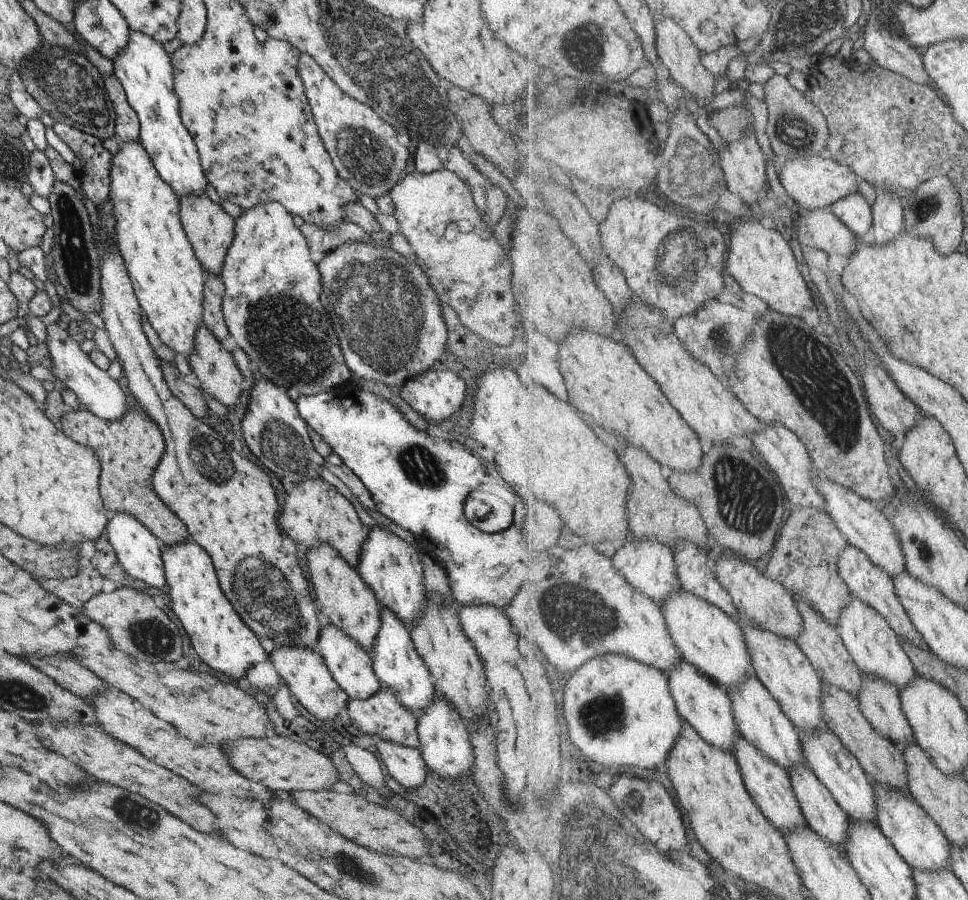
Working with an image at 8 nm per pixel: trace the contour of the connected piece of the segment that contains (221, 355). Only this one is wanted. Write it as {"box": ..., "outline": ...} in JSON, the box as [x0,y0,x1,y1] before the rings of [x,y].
{"box":[186,322,246,407],"outline":[[[202,322],[195,329],[193,342],[193,348],[186,358],[190,370],[195,373],[200,382],[200,390],[226,407],[235,404],[239,392],[246,386],[239,369],[233,363],[229,347],[220,343]]]}

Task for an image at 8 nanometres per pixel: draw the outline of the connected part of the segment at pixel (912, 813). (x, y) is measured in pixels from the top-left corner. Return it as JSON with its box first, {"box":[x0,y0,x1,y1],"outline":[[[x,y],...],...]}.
{"box":[874,782,951,871],"outline":[[[874,782],[878,810],[878,825],[883,834],[896,846],[897,852],[911,867],[924,871],[950,866],[951,842],[935,819],[921,806],[908,790],[894,789]]]}

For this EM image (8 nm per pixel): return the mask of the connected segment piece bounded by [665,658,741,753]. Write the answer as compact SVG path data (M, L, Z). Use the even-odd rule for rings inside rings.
M683 658L665 674L667 674L677 710L683 720L690 722L707 742L733 753L741 732L734 717L732 699L728 695L728 690L701 671L699 667Z

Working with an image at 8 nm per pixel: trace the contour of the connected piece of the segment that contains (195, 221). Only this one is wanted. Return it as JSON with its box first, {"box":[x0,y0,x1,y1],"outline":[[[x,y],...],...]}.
{"box":[178,193,234,275],"outline":[[[205,193],[179,197],[178,205],[180,223],[192,246],[195,258],[207,274],[219,275],[225,251],[233,238],[234,220],[223,211],[220,205],[213,203]]]}

